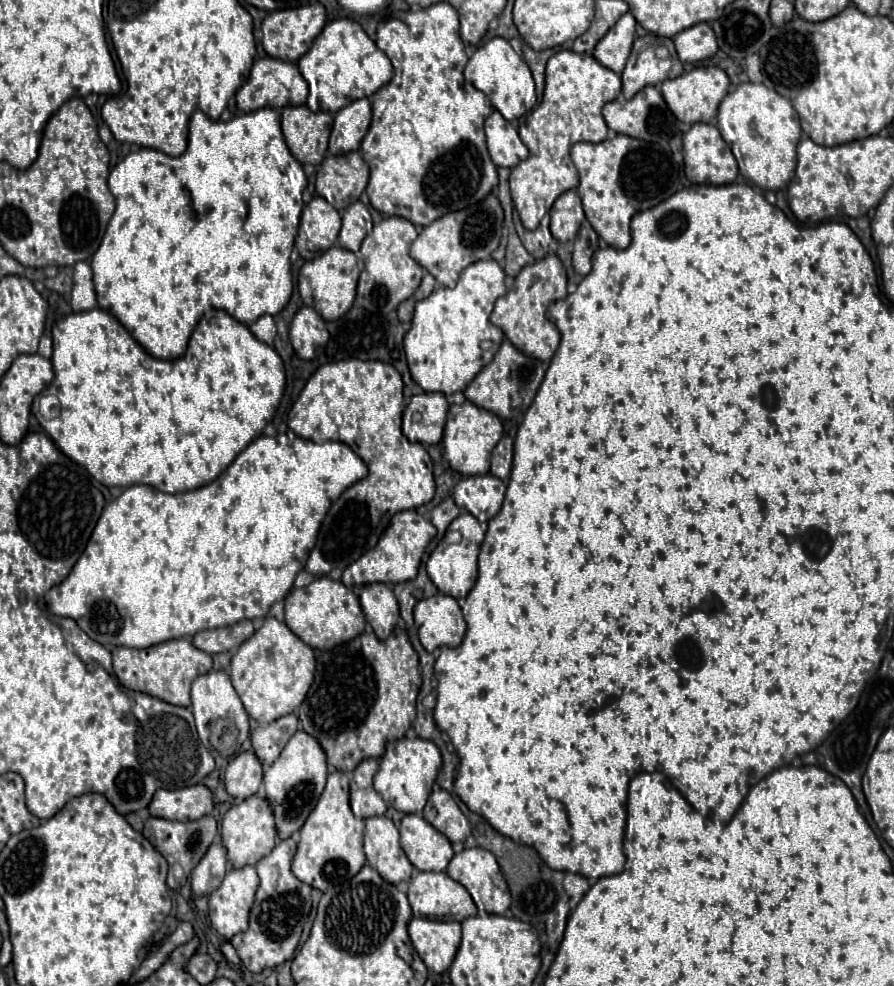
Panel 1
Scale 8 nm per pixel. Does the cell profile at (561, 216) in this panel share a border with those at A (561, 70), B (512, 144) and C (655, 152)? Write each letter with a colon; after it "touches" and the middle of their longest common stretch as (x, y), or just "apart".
A: touches (559, 196)
B: apart
C: touches (581, 203)

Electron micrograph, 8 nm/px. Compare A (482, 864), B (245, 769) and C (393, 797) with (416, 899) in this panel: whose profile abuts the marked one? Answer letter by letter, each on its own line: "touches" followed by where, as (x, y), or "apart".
A: touches (463, 887)
B: apart
C: apart

